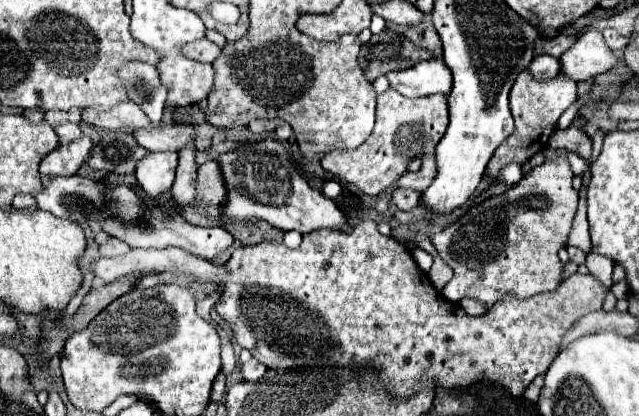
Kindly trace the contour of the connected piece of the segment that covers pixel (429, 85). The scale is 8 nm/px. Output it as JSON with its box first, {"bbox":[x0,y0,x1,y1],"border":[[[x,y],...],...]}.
{"bbox":[385,59,451,97],"border":[[[441,59],[421,61],[419,65],[407,71],[389,71],[385,75],[391,89],[399,91],[405,97],[425,97],[435,93],[451,93],[451,71],[443,65]]]}

